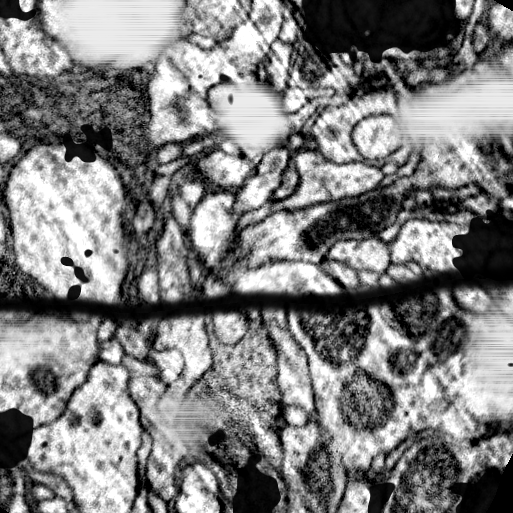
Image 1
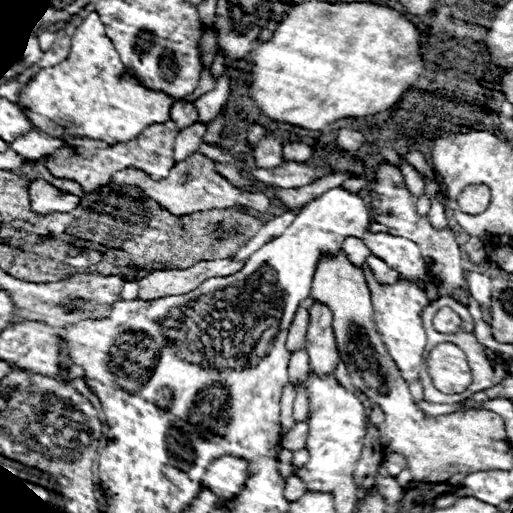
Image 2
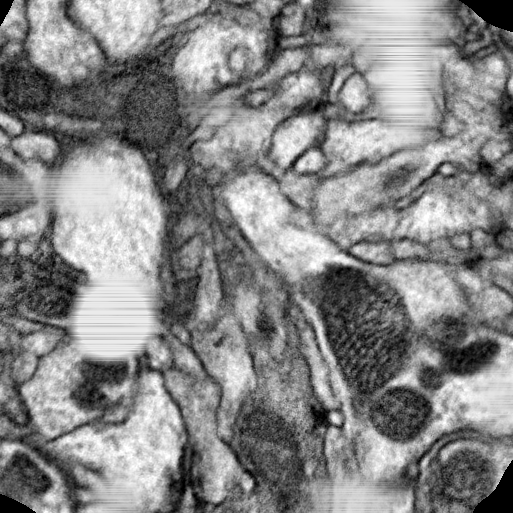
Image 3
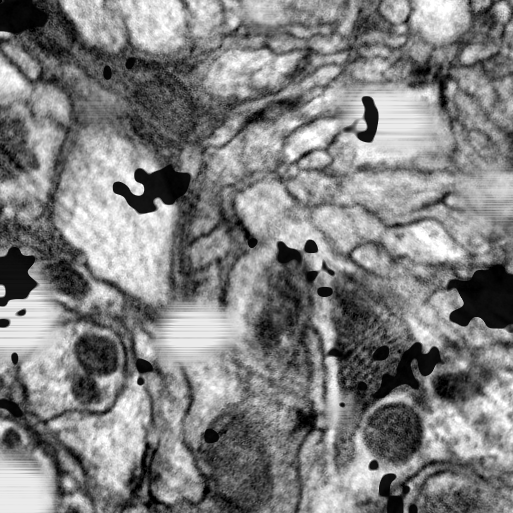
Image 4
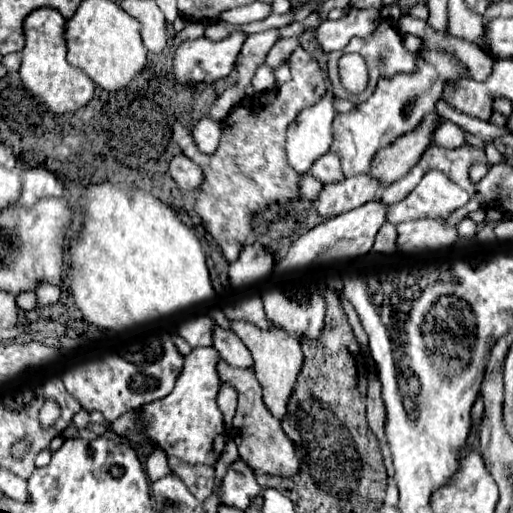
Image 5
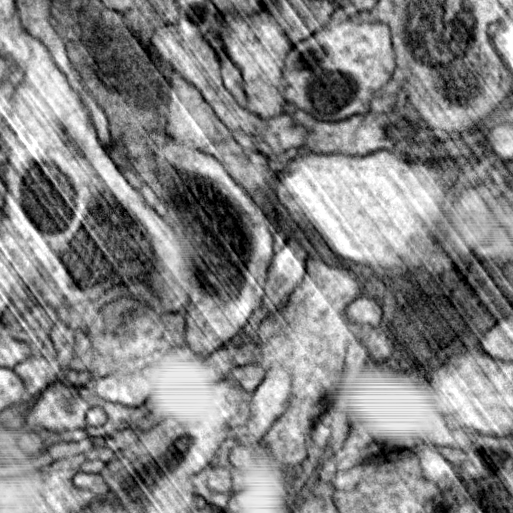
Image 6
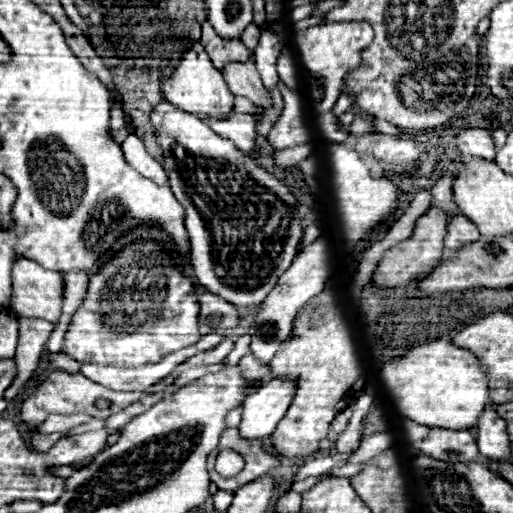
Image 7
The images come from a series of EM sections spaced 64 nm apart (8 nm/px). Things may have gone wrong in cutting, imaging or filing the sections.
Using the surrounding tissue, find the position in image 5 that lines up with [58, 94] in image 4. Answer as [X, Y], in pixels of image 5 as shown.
[39, 169]

